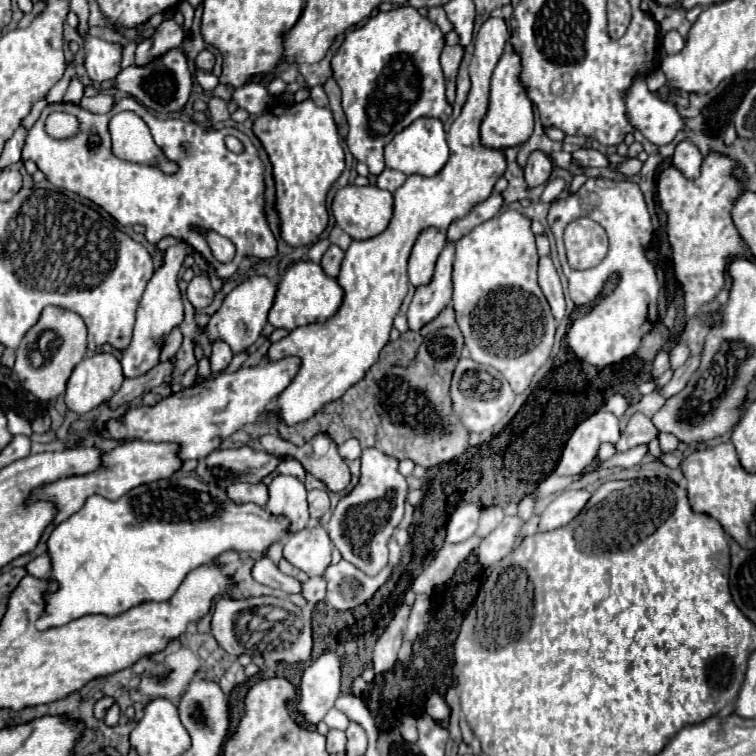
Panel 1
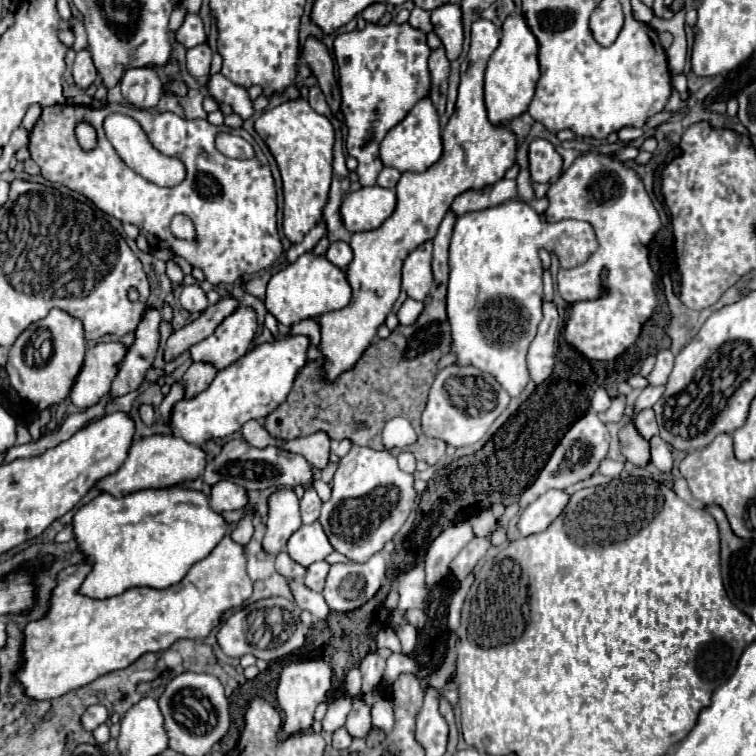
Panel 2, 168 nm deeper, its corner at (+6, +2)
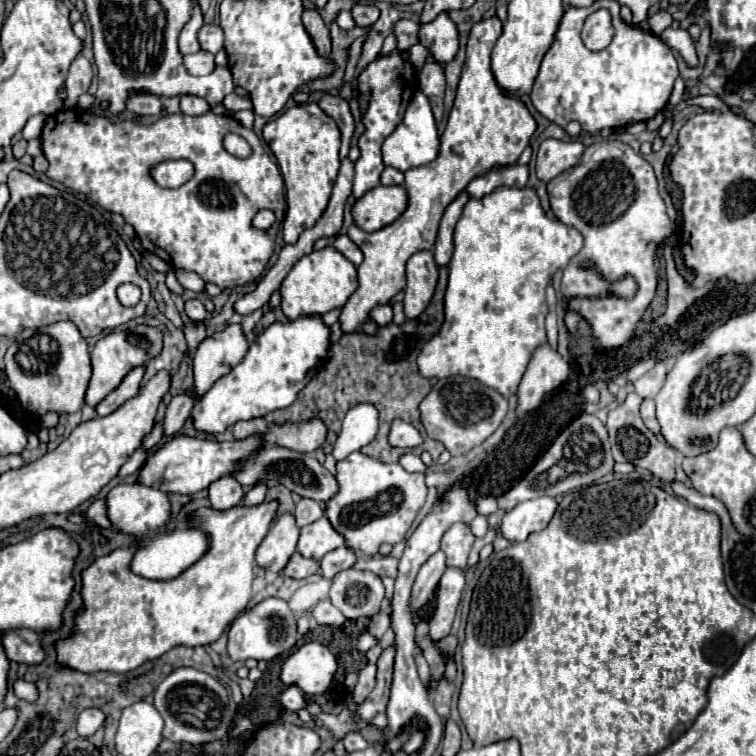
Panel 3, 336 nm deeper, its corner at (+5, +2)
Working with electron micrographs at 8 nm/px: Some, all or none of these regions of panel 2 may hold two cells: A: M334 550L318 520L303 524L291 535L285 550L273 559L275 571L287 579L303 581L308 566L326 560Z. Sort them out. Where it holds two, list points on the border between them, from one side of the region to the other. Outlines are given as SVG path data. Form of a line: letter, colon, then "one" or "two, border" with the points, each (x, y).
A: two, border (286, 549), (294, 560), (307, 567)

